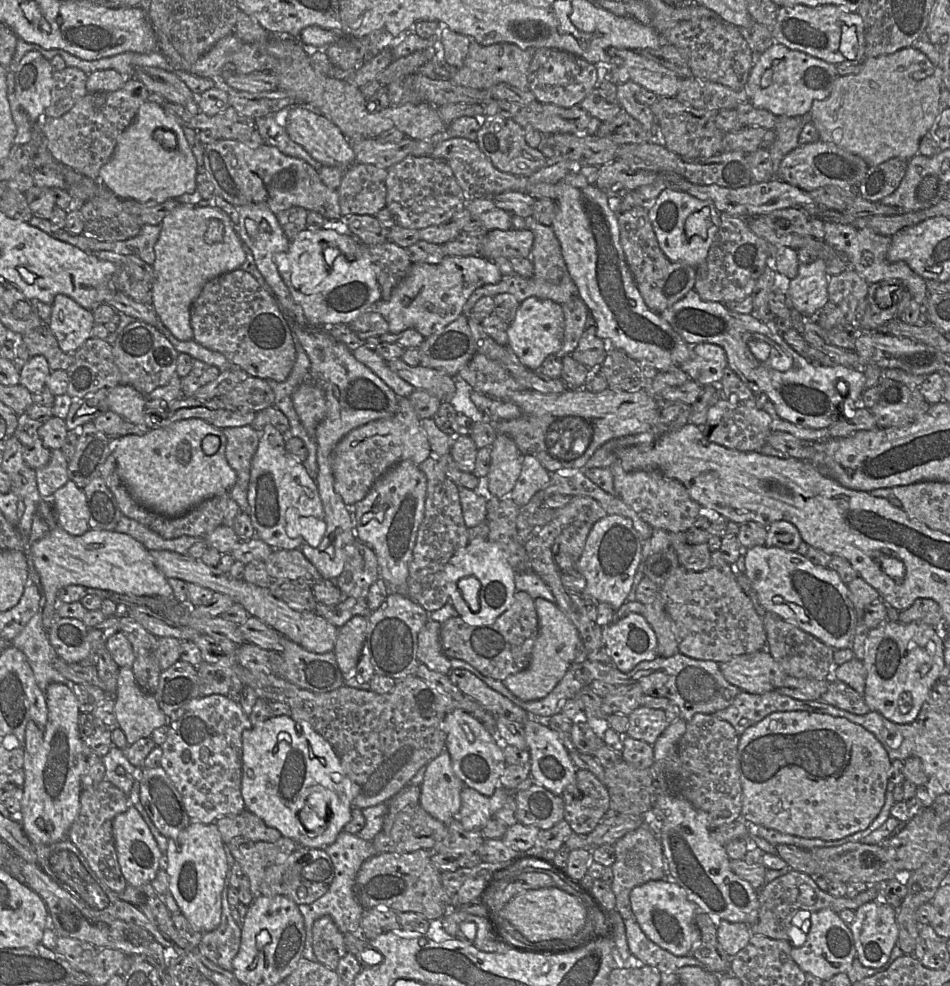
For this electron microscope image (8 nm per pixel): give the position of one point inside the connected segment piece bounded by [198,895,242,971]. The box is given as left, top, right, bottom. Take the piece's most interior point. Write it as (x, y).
(221, 945)

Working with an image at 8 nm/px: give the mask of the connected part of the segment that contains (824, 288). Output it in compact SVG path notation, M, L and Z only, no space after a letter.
M818 258L811 264L800 263L798 274L787 284L791 306L808 318L815 318L827 303L828 285L825 260Z

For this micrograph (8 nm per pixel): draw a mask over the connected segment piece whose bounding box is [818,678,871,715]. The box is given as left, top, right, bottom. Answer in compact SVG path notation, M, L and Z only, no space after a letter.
M828 679L828 689L818 701L825 702L855 715L870 711L864 697L842 681Z

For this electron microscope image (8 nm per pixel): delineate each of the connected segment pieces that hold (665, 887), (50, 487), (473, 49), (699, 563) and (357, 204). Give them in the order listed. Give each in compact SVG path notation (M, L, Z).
M667 879L648 881L632 889L630 903L640 928L652 942L675 956L691 955L699 940L695 927L699 910L682 888Z
M54 449L51 450L49 462L36 470L42 499L52 498L54 493L69 481L68 461L61 449Z
M472 40L463 66L452 71L448 80L456 85L479 90L489 89L499 83L507 83L520 90L530 90L528 73L536 50L535 48L522 49L512 43L496 43L484 46Z
M669 533L670 547L676 552L680 568L700 572L711 567L711 551L707 543L692 545L686 541L685 533Z
M354 163L344 170L337 189L342 217L374 215L387 206L388 170L372 164Z

